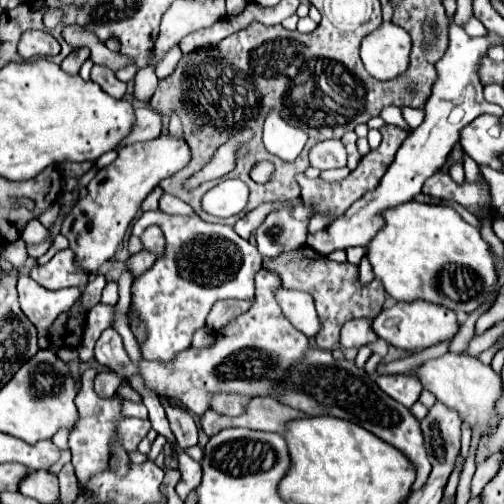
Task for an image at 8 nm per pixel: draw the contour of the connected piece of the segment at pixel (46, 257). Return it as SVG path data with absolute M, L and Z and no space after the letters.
M58 235L56 239L54 239L54 243L52 243L52 247L38 259L38 265L44 265L44 263L48 263L60 249L64 249L64 247L68 247L68 239L66 237L62 237L62 235Z

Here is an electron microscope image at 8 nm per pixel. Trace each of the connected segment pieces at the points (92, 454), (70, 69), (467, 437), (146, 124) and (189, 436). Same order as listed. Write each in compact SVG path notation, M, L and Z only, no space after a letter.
M86 369L82 373L82 387L76 395L76 407L80 409L80 425L70 433L70 451L72 451L72 465L76 469L80 485L86 485L94 475L108 469L110 461L110 441L114 435L120 437L122 449L126 453L132 453L138 449L138 443L146 437L150 431L150 421L136 419L136 417L124 417L122 415L122 397L114 395L110 399L102 399L94 391L94 377L98 375L96 369Z
M76 49L74 53L70 53L64 61L62 61L62 69L66 73L72 73L72 75L78 75L80 71L80 65L90 57L90 49Z
M462 423L461 425L461 449L460 455L462 459L462 463L466 461L466 457L468 457L468 451L470 451L471 445L471 430L467 423Z
M140 107L136 109L136 125L130 133L126 143L136 143L136 141L150 141L162 133L162 115L150 107Z
M160 395L160 403L166 411L166 417L168 417L168 423L170 423L170 429L176 437L176 443L180 449L188 449L188 447L194 447L198 443L198 429L196 429L196 423L192 419L192 415L186 411L186 409L178 409L172 405L170 397L166 395Z

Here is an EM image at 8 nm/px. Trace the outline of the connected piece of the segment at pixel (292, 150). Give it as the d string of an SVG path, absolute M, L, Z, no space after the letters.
M270 109L264 121L264 145L272 155L284 161L294 161L302 153L306 141L308 135L302 129L292 127L276 109Z

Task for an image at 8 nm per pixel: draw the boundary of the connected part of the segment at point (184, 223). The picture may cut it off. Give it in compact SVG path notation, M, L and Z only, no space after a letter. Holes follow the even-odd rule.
M146 211L134 223L132 234L139 236L149 225L160 225L166 235L166 255L158 259L132 287L132 309L144 321L148 341L142 345L144 359L168 363L180 349L190 347L196 329L204 327L208 309L216 299L236 297L252 300L254 277L262 267L262 255L256 245L242 239L230 225L202 221L198 215L168 215L164 211ZM240 259L240 263L236 263Z

